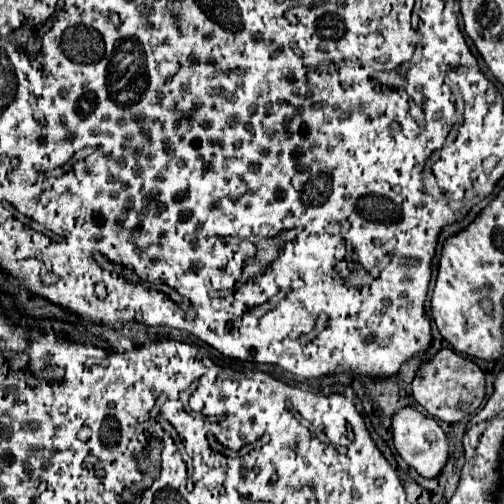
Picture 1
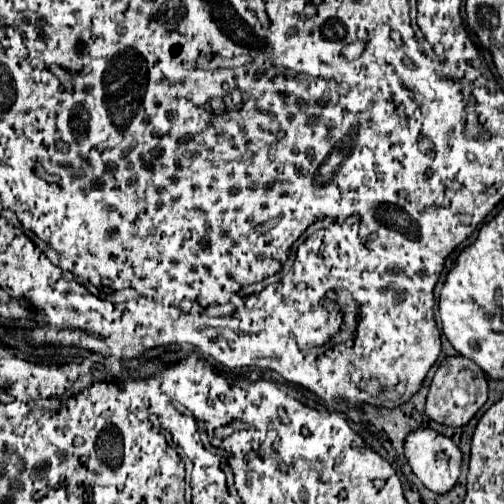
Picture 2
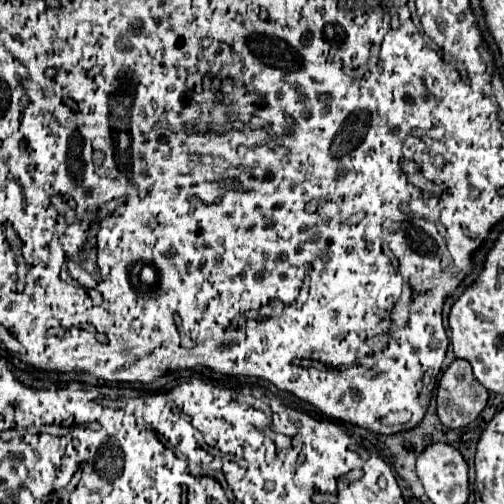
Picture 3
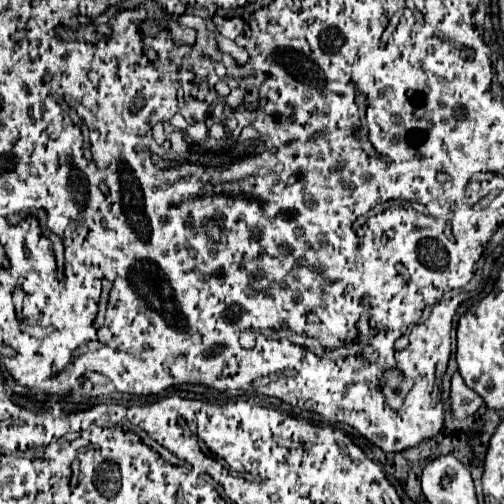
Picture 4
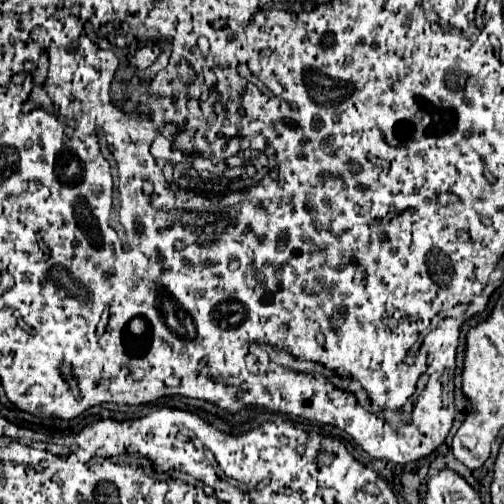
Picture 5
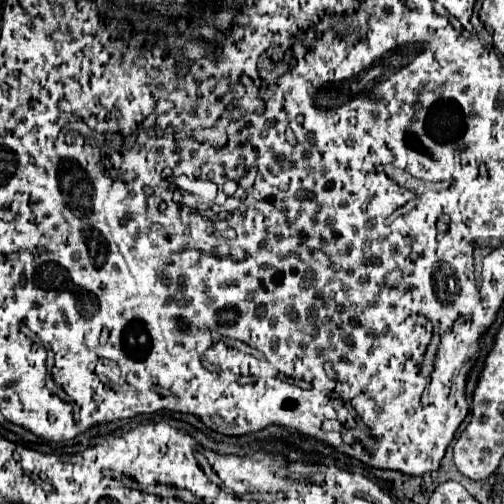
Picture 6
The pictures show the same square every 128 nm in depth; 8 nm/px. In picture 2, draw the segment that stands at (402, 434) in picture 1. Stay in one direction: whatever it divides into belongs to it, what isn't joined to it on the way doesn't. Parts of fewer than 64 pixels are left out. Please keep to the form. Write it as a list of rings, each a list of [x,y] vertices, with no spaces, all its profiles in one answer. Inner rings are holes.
[[[420,428],[414,430],[406,436],[404,442],[404,454],[408,458],[408,464],[412,468],[412,472],[416,474],[416,478],[432,492],[436,494],[446,494],[450,492],[458,478],[460,478],[460,466],[462,466],[462,452],[460,448],[446,436],[430,430],[430,428]]]

